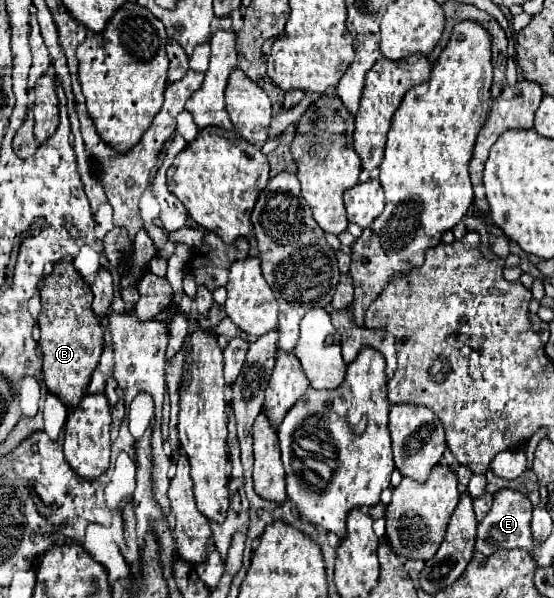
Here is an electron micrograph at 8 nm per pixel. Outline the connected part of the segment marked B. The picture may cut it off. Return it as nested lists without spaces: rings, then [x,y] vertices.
[[[61,260],[53,266],[53,272],[45,276],[45,284],[41,288],[41,312],[37,320],[41,330],[39,346],[43,352],[43,380],[49,392],[57,392],[69,408],[77,406],[85,394],[103,350],[103,330],[99,318],[91,310],[91,300],[91,288],[83,282],[73,262]]]

